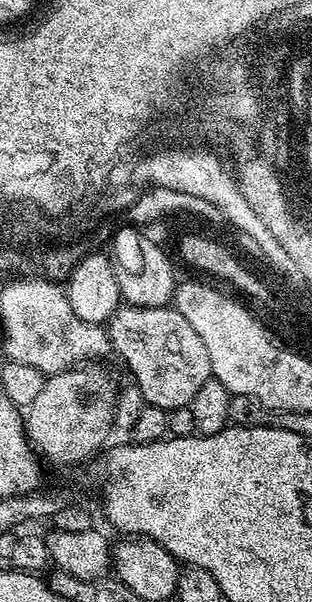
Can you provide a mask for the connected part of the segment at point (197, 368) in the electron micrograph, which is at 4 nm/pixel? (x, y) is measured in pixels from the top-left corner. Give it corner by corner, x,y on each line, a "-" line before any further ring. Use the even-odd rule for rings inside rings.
121,307
108,318
106,332
111,348
128,364
128,369
132,372
131,380
140,388
140,393
147,404
169,411
187,409
190,399
194,399
202,383
212,378
210,355
206,355
206,343
198,339
198,331
194,331
194,327
186,323
184,316
175,307

